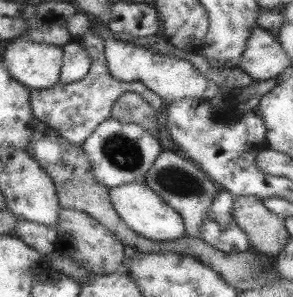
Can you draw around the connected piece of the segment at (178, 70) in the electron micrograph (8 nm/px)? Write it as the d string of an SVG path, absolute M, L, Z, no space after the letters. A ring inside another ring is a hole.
M93 18L93 25L101 30L101 38L104 40L104 56L105 66L109 72L115 77L115 80L121 82L139 82L142 83L148 90L155 91L166 104L169 104L175 99L181 100L183 97L190 99L209 99L220 96L226 96L228 92L215 84L213 80L206 78L195 66L188 60L179 59L177 57L169 57L163 53L155 53L151 49L119 41L112 37L107 31L107 25L102 24L98 18Z

